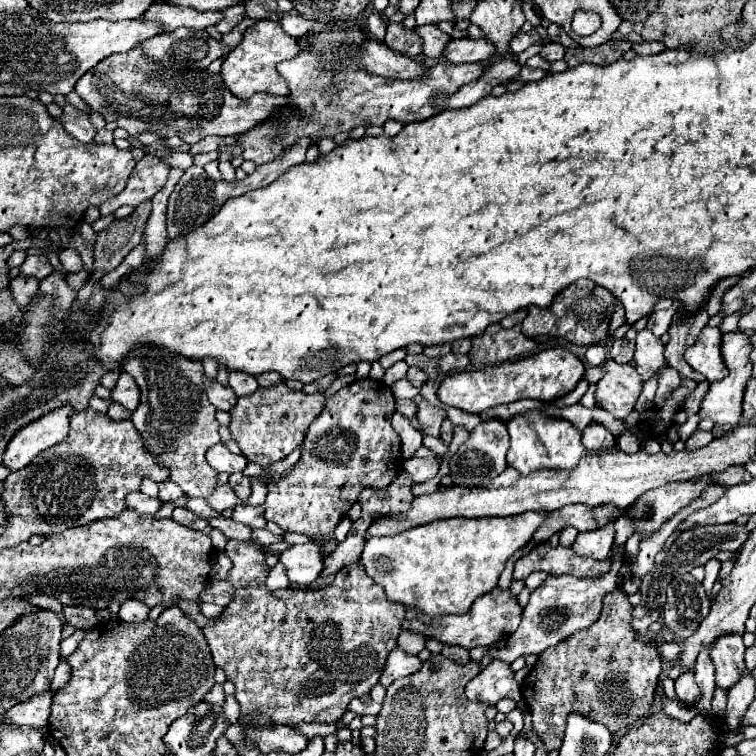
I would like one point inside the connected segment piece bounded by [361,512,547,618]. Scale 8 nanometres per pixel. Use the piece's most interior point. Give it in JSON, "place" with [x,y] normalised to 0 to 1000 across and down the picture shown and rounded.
{"place":[585,750]}

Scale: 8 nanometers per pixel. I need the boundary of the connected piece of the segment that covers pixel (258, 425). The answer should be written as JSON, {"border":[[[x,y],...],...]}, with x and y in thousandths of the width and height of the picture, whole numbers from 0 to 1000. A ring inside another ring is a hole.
{"border":[[[377,505],[358,513],[340,513],[335,521],[316,526],[306,540],[306,579],[316,587],[329,611],[366,611],[401,587],[409,561],[425,548],[430,532],[433,526],[427,519],[401,521],[398,516],[385,516]]]}

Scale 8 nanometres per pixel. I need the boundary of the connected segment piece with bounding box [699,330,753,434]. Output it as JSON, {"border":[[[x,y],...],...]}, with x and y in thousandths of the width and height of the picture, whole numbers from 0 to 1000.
{"border":[[[978,437],[967,439],[967,442],[956,442],[956,476],[964,487],[964,495],[956,503],[940,505],[935,524],[927,532],[927,553],[940,553],[946,566],[956,569],[959,574],[970,571],[978,561],[980,545],[983,545],[983,521],[985,521],[985,511],[988,503],[993,500],[993,479],[991,479],[991,468],[993,468],[993,452],[988,444],[983,444]]]}

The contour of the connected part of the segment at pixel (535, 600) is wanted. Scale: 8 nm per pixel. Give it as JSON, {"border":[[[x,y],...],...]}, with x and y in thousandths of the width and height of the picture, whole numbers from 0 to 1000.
{"border":[[[808,730],[808,743],[811,751],[806,759],[800,759],[798,765],[761,765],[761,762],[724,762],[718,767],[718,772],[713,778],[708,778],[702,783],[700,799],[692,807],[692,820],[684,831],[684,836],[649,854],[649,857],[628,857],[623,860],[623,873],[635,876],[639,865],[649,865],[652,870],[660,870],[665,876],[679,876],[687,868],[697,868],[697,865],[716,865],[721,857],[729,857],[734,852],[739,852],[742,847],[747,847],[750,841],[761,839],[763,833],[771,833],[776,828],[782,828],[795,810],[795,794],[798,786],[803,786],[803,780],[813,780],[816,778],[816,757],[821,751],[821,743],[816,743],[813,730]]]}

